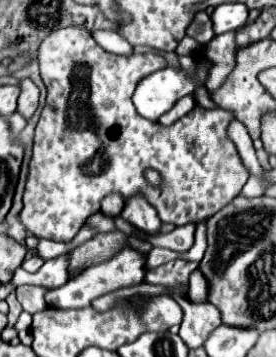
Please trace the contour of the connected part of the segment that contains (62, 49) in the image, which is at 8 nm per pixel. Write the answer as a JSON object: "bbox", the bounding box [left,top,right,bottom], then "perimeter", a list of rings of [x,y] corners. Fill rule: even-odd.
{"bbox":[21,26,249,242],"perimeter":[[[69,26],[51,32],[43,40],[37,60],[41,66],[41,78],[47,86],[47,100],[35,128],[33,156],[29,162],[21,210],[21,222],[37,238],[71,242],[83,222],[91,214],[99,212],[103,196],[111,192],[121,192],[123,198],[129,198],[137,192],[145,194],[163,223],[175,226],[183,226],[189,222],[197,224],[213,216],[241,192],[243,184],[249,178],[249,170],[245,168],[235,144],[227,136],[227,126],[235,118],[233,112],[221,108],[205,110],[197,106],[193,108],[193,112],[189,112],[171,126],[161,126],[159,122],[137,116],[131,94],[141,78],[166,67],[166,60],[163,60],[161,54],[149,52],[115,56],[105,52],[93,40],[89,30]],[[149,168],[161,174],[161,186],[151,186],[145,180],[145,170]]]}

